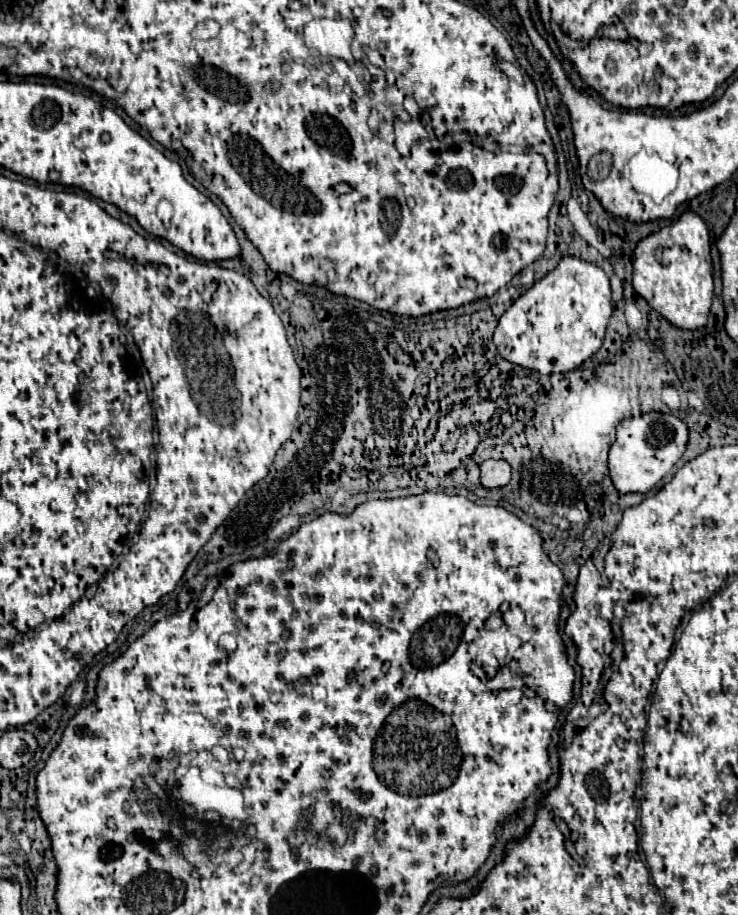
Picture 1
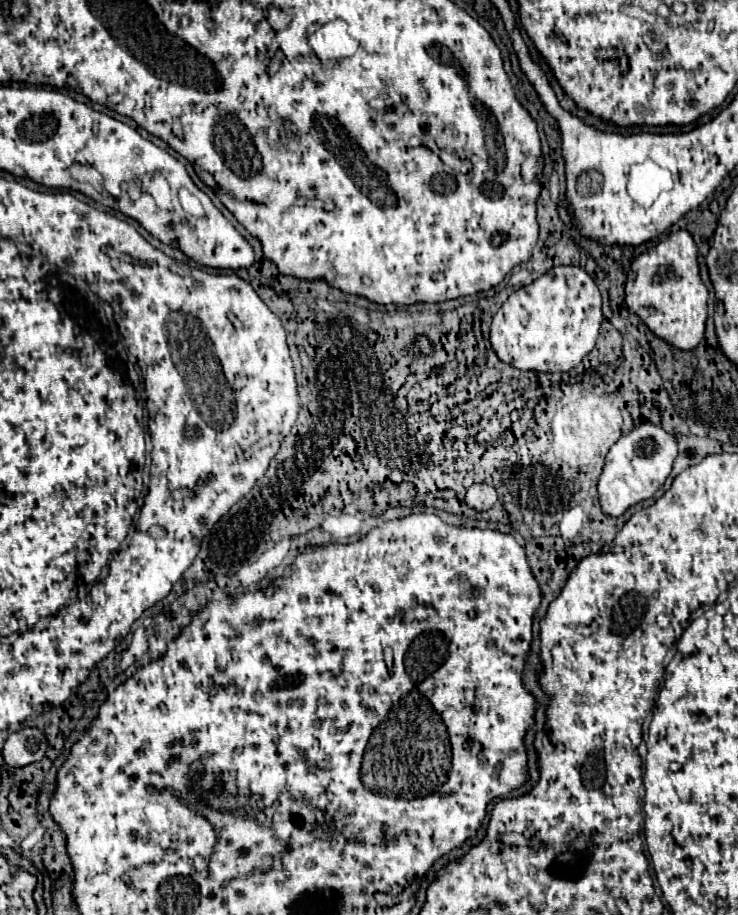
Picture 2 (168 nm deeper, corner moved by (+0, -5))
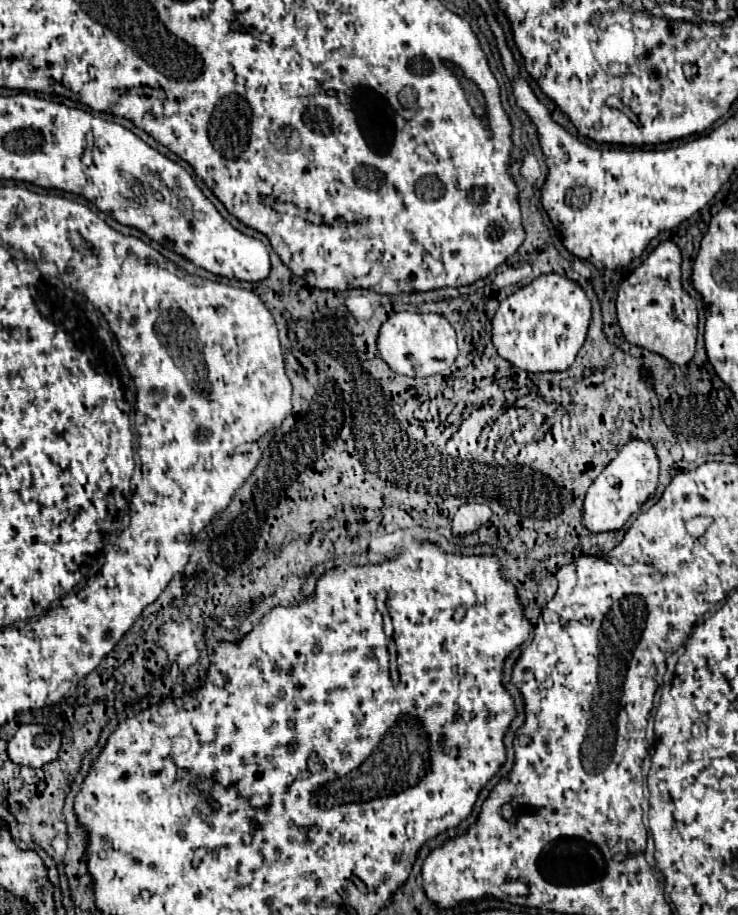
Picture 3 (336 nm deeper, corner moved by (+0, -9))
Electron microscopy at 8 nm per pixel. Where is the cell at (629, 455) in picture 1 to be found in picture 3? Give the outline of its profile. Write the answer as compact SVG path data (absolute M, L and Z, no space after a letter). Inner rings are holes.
M630 440L588 488L584 500L586 528L590 532L620 530L626 524L626 520L634 512L640 512L642 504L656 492L658 476L660 476L660 460L656 456L654 446L648 440Z

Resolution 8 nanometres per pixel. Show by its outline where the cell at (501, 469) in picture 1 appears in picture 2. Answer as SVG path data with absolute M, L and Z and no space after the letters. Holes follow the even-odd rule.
M474 484L472 488L468 488L468 492L466 492L466 496L464 496L464 502L466 502L470 508L478 510L478 512L492 508L496 500L498 500L496 490L494 490L492 486L488 486L488 484Z

